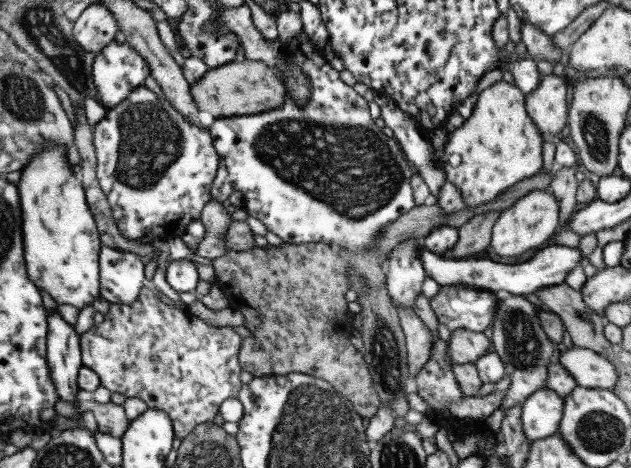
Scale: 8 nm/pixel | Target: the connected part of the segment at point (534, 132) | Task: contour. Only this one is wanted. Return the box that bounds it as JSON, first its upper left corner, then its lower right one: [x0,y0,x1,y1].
[437,81,543,208]

